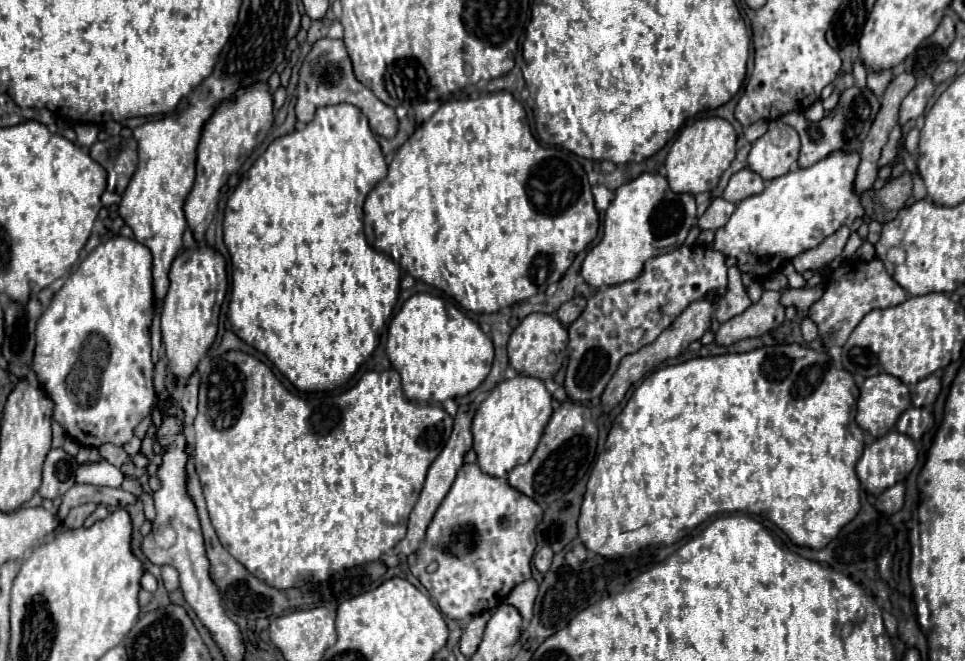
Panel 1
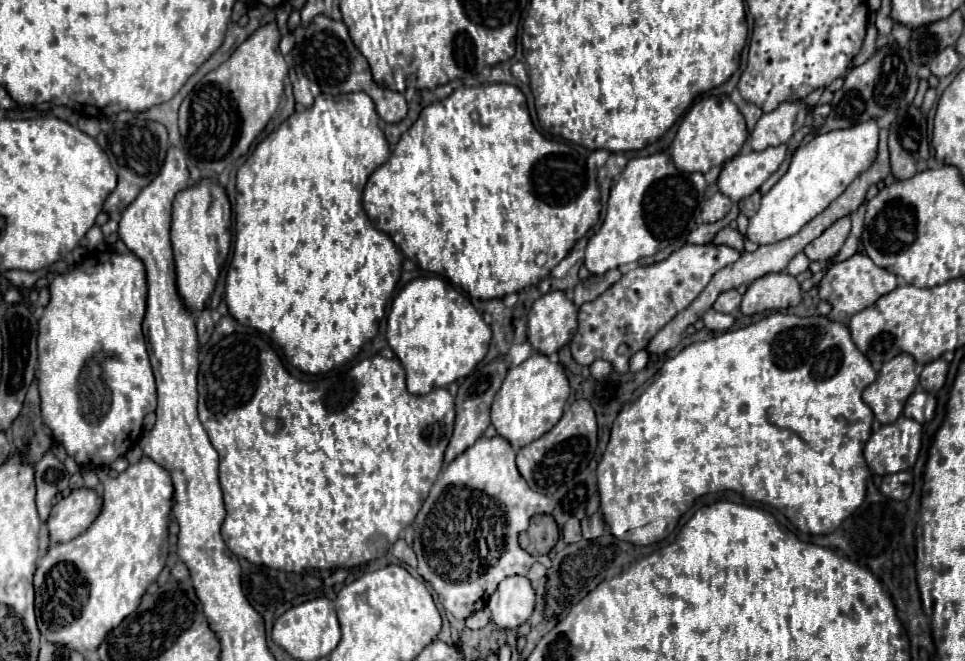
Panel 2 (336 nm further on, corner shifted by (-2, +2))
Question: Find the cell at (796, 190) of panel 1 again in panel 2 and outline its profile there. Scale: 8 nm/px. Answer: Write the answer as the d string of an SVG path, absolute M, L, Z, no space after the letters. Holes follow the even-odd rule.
M866 121L864 125L856 125L852 129L840 129L824 135L816 135L810 143L800 145L792 157L792 163L784 177L762 197L760 209L756 211L754 217L750 217L750 225L746 231L746 237L754 241L756 245L768 245L776 243L782 239L788 239L796 235L808 221L812 221L816 215L820 215L868 165L872 165L876 157L876 147L878 147L878 123L876 121Z

